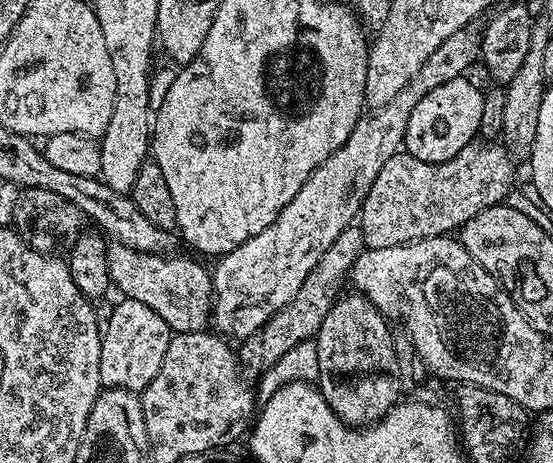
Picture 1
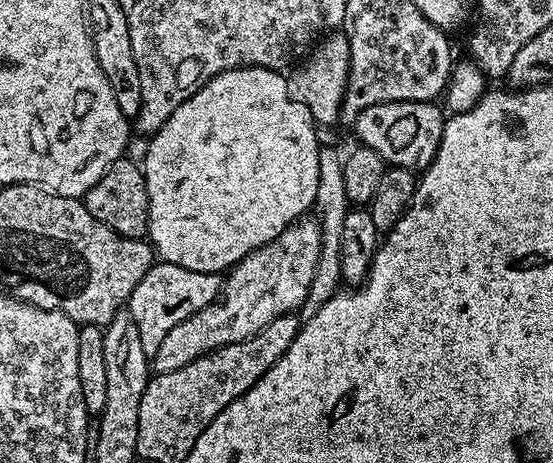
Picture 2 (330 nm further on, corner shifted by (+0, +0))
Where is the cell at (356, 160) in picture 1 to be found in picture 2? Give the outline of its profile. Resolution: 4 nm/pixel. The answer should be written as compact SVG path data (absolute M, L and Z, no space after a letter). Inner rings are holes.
M308 219L297 220L282 230L278 238L234 265L222 280L222 302L209 304L186 318L186 322L174 326L174 330L166 334L162 346L158 346L158 354L151 357L151 371L161 376L170 374L170 370L182 370L182 366L194 362L207 352L254 338L254 334L270 326L274 318L291 316L300 309L306 302L306 294L310 294L310 282L314 282L318 254L322 250L320 221Z

